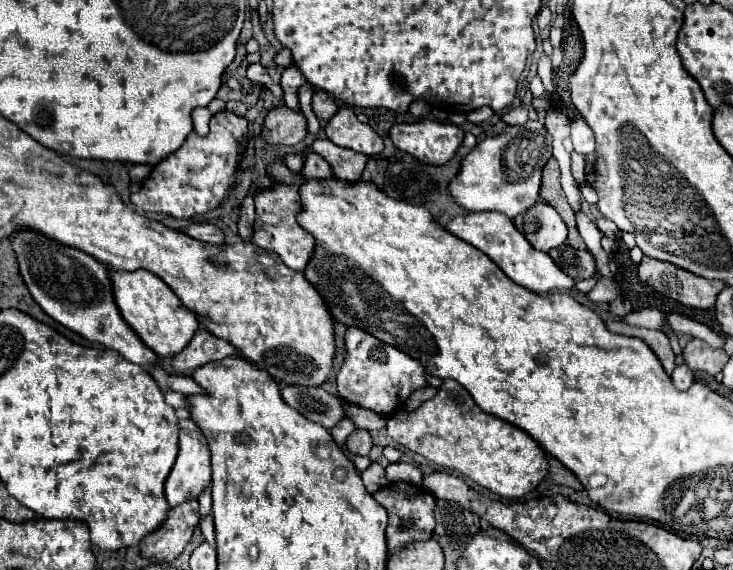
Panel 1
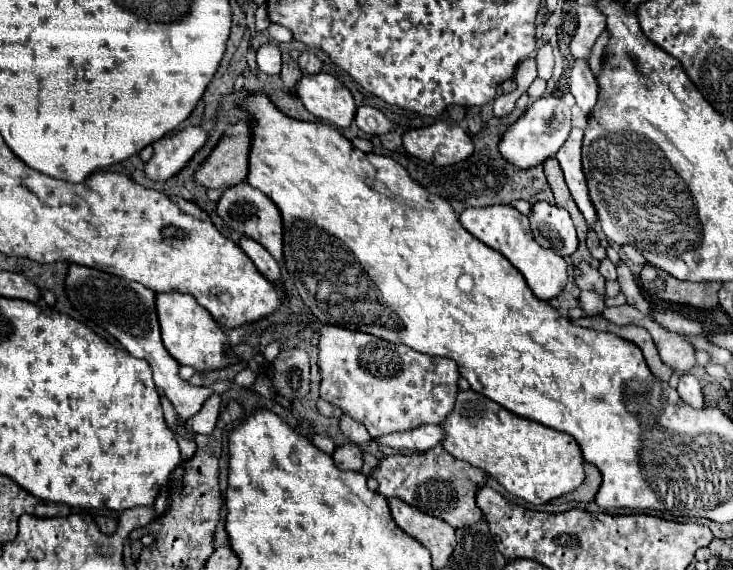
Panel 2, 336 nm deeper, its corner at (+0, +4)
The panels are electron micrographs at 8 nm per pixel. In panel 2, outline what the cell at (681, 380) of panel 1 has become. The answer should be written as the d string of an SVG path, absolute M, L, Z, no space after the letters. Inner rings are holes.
M690 373L680 375L680 383L678 383L678 395L680 399L694 407L694 409L704 409L704 397L702 397L702 387L698 383L698 379Z

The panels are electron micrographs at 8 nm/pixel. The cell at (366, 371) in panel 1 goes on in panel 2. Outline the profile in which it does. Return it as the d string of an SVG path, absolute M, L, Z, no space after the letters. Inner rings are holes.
M324 325L320 329L320 341L318 341L318 367L322 375L320 383L320 397L338 409L342 413L350 415L352 419L360 421L370 437L380 437L388 433L398 431L410 431L426 423L442 425L446 415L454 409L454 401L458 395L458 365L452 359L446 357L432 357L422 355L406 345L396 345L386 339L362 333L362 331L350 331L336 325Z

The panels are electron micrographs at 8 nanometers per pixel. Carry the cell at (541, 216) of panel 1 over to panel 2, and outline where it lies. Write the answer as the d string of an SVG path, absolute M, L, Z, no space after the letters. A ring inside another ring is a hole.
M546 201L536 203L532 207L530 225L532 225L534 239L542 247L554 249L562 257L568 257L576 251L578 237L566 209L560 209Z

